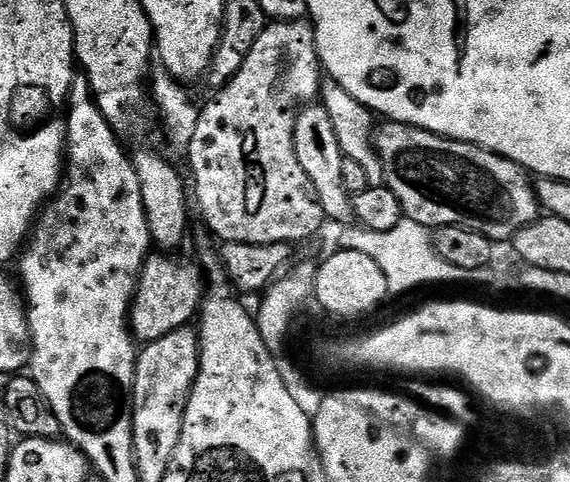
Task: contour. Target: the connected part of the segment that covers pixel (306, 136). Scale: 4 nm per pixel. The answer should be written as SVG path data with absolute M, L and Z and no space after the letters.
M309 104L296 115L294 124L294 152L302 172L306 172L308 182L320 201L320 207L329 223L348 224L353 221L352 199L342 184L342 160L345 158L334 136L334 124L330 124L330 115L322 104Z

